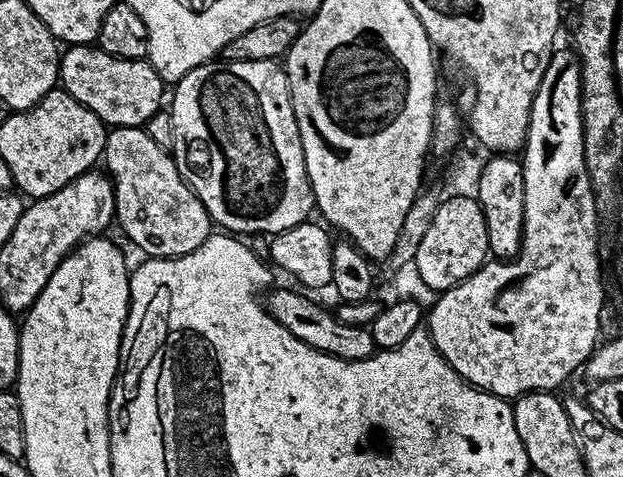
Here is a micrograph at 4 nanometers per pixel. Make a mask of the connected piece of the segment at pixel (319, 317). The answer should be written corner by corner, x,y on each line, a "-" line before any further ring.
273,288
267,294
267,297
269,296
268,301
266,297
267,311
271,317
278,319
278,323
282,323
282,327
286,327
286,331
290,331
290,335
302,339
302,343
347,361
366,359
372,353
377,352
371,328
337,320
331,308
323,309
318,302
311,301
310,298
303,297
302,294
295,293
292,289
275,289

